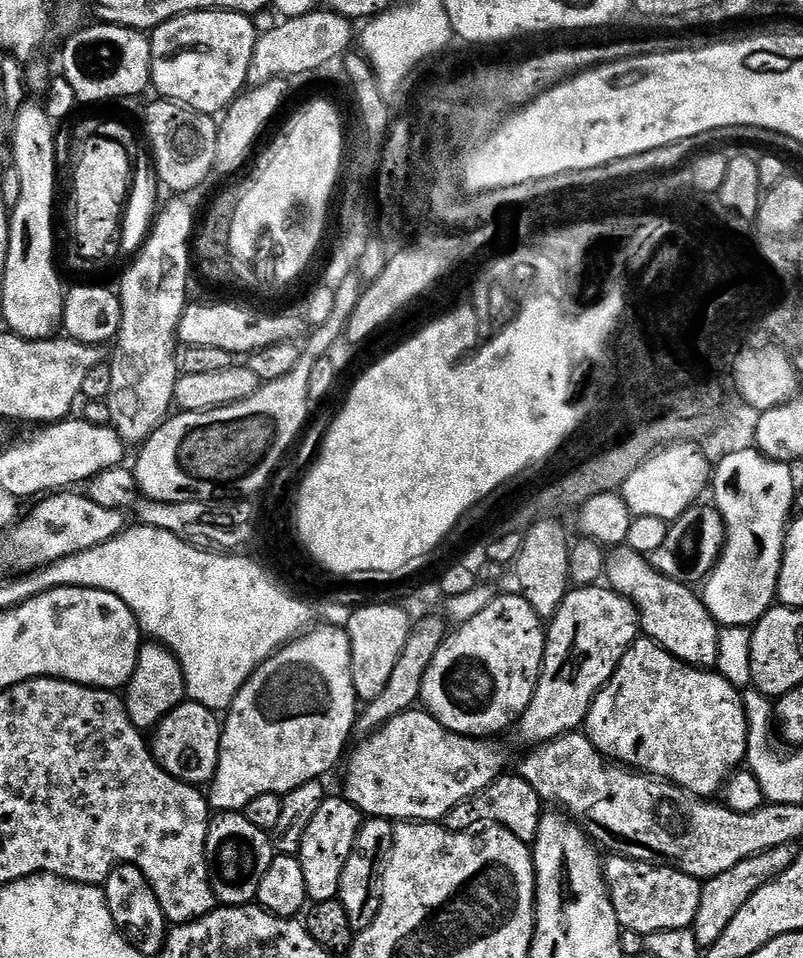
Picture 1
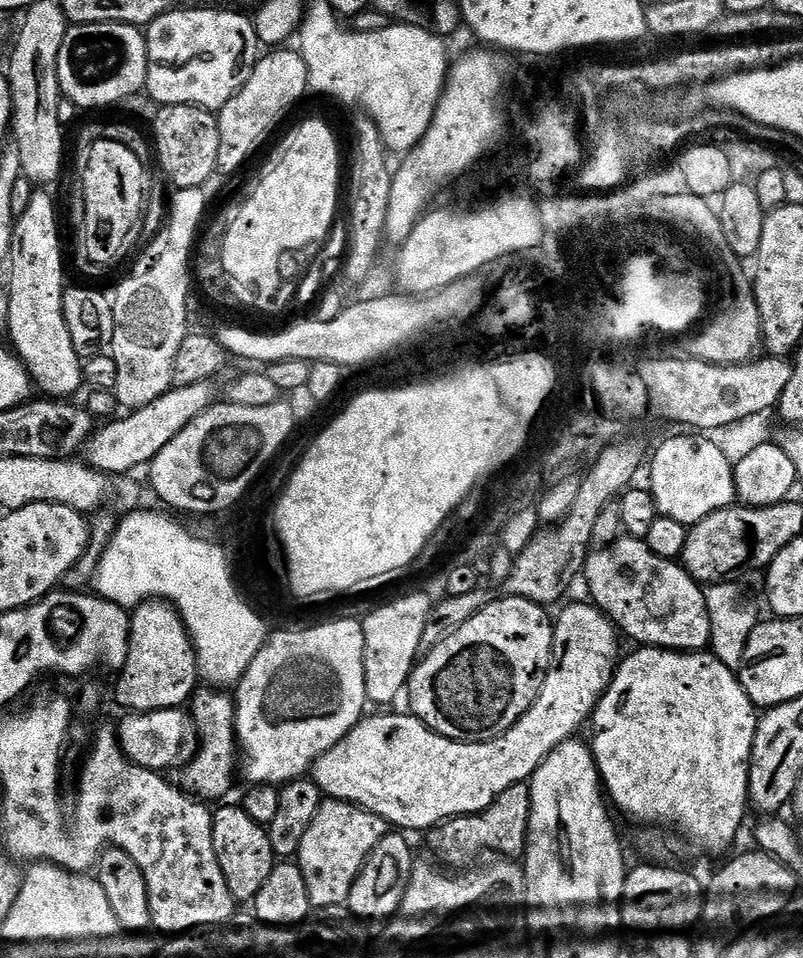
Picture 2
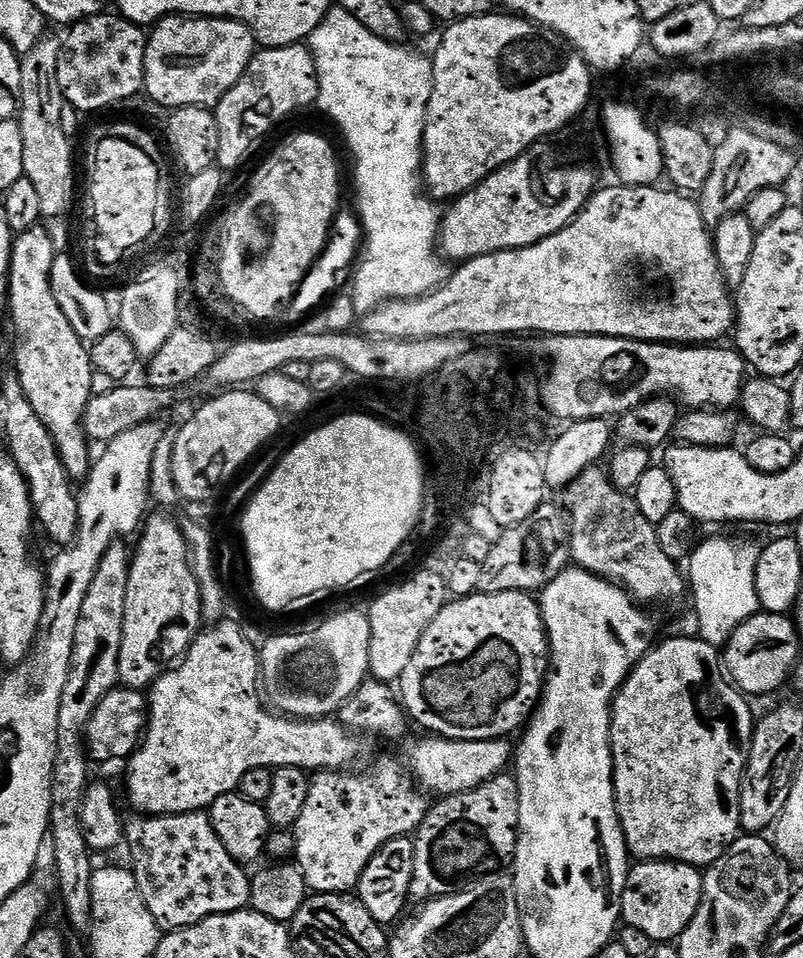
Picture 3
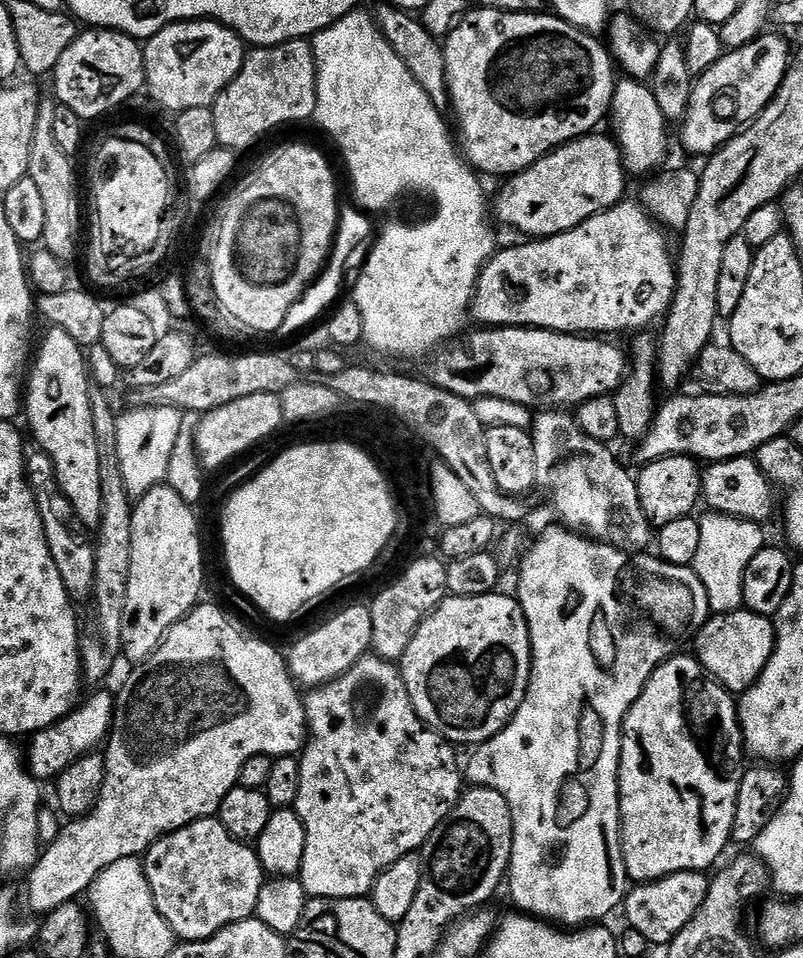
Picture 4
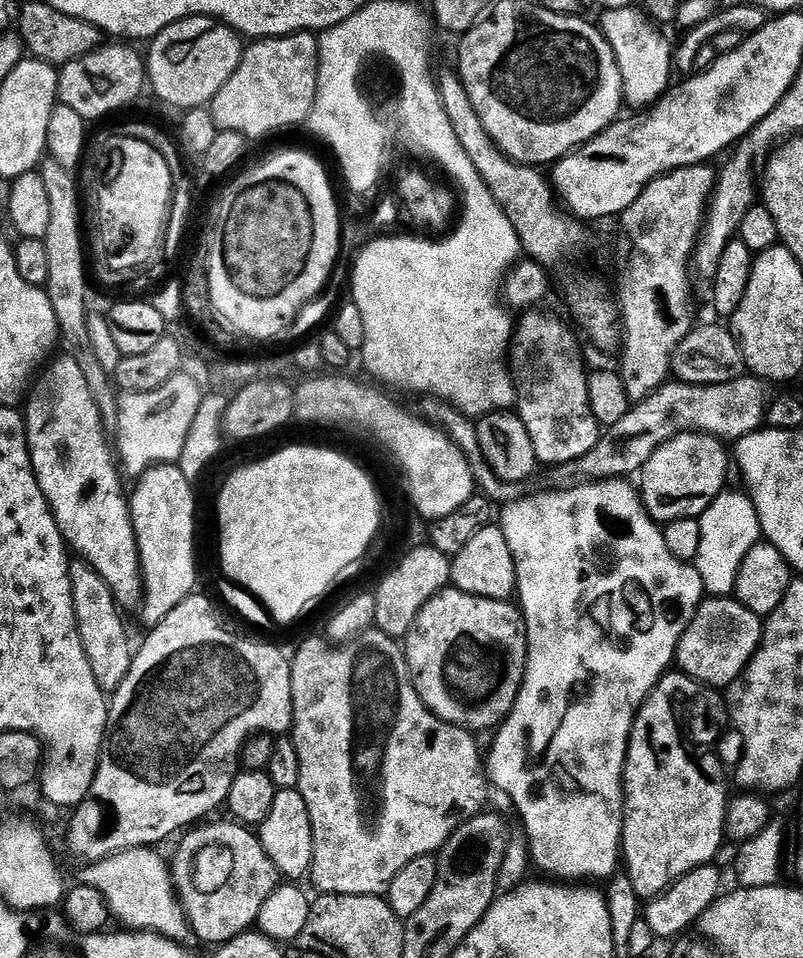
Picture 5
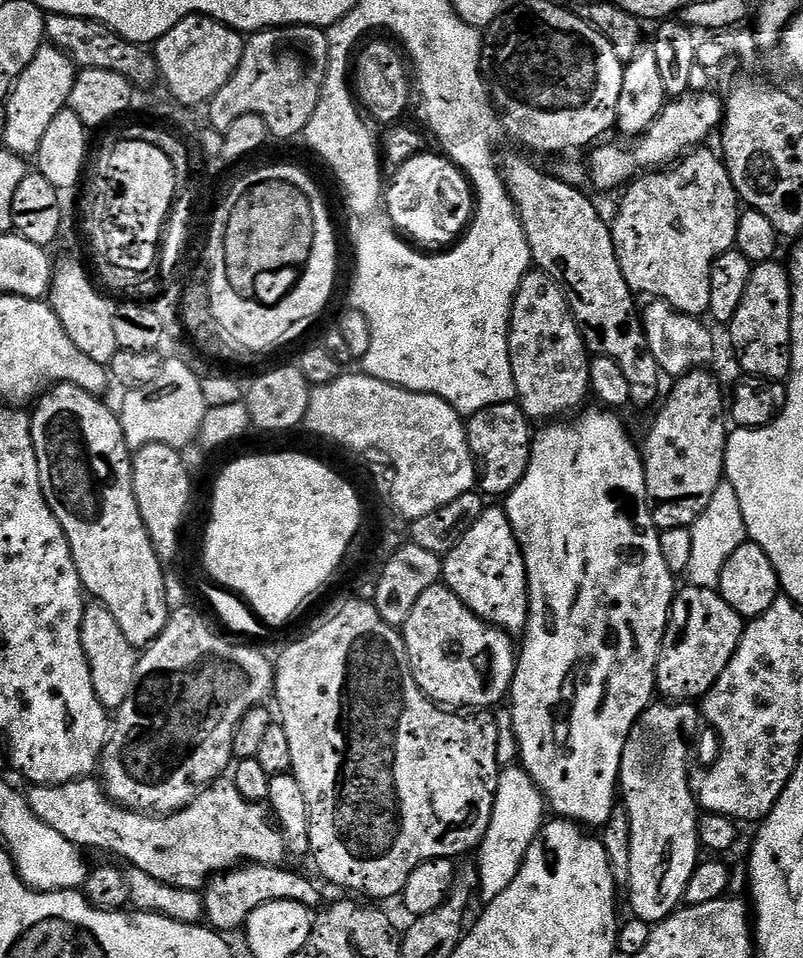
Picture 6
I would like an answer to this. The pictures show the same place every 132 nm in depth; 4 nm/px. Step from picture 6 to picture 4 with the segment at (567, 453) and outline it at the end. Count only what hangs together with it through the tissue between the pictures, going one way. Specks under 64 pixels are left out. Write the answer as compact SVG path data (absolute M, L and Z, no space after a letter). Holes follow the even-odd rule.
M555 526L556 528L548 528L536 541L527 545L526 551L519 561L518 569L520 568L520 592L518 591L518 599L524 617L528 623L530 630L530 642L532 643L532 677L528 683L526 690L526 698L522 702L522 706L518 706L518 710L514 714L514 718L507 724L500 733L494 738L490 738L485 744L479 745L475 749L476 752L472 756L472 761L466 764L466 776L473 785L481 788L489 788L490 790L498 790L498 794L502 794L506 798L506 802L512 811L512 863L509 864L506 873L506 888L512 891L512 900L517 904L521 913L537 918L547 918L551 923L557 926L592 926L597 922L604 922L612 911L619 909L623 905L629 891L630 881L628 878L628 871L624 865L624 855L622 854L622 846L620 845L620 739L624 733L624 719L630 710L630 706L634 706L634 702L638 698L638 694L642 694L642 690L646 686L646 682L650 678L650 674L654 674L654 670L660 664L663 664L669 656L677 651L676 648L680 644L680 639L693 630L698 630L705 624L710 615L708 606L708 599L706 598L706 586L702 586L702 582L698 578L698 574L691 566L674 566L667 564L660 559L659 555L651 554L652 556L644 556L648 554L633 554L631 551L615 548L613 544L601 544L600 541L589 538L587 535L571 531L563 526Z

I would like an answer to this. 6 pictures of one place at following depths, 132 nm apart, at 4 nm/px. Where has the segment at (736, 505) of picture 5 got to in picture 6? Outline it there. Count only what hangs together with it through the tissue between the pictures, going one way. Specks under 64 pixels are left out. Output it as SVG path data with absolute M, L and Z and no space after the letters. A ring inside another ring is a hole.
M721 482L718 490L714 490L706 510L702 510L702 514L690 527L691 553L686 573L687 583L693 588L719 589L722 566L726 566L727 559L730 554L734 554L734 550L738 550L738 546L749 543L746 518L742 518L742 506L738 503L734 486Z

